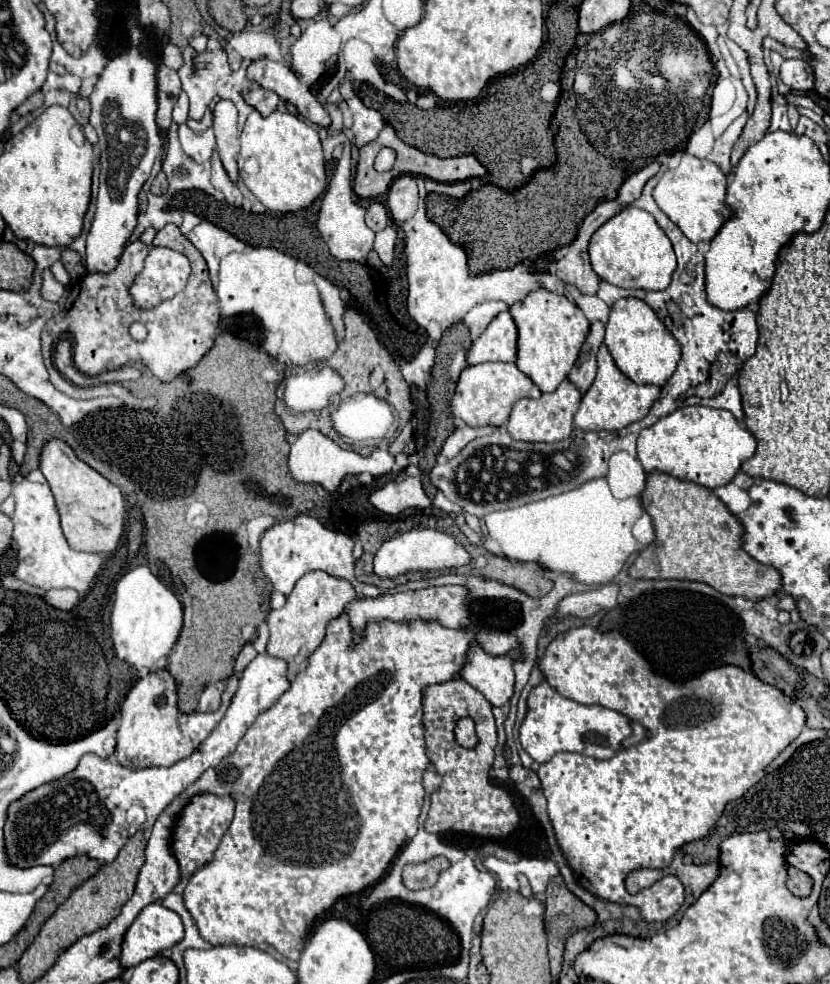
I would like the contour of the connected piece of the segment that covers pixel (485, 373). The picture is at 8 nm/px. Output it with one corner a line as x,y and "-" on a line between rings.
486,362
476,366
466,366
460,374
456,392
452,396
452,414
454,418
464,420
472,428
480,426
504,426
510,418
512,406
520,398
540,398
538,386
522,374
516,364
502,364
502,362

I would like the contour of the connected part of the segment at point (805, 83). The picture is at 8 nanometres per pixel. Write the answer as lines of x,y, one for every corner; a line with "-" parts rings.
784,60
780,66
780,78
792,90
814,90
814,70
806,60

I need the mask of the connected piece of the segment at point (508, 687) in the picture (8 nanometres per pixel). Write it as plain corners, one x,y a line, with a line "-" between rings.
470,646
470,662
462,670
462,678
486,696
492,706
504,706
514,694
514,672
508,656
488,656
480,646

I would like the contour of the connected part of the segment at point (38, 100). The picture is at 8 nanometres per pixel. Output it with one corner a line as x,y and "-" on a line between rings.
36,92
36,94
32,94
16,112
20,114
20,116
24,116
24,114
28,114
28,112
32,112
32,110
36,110
36,108
40,108
42,106
42,102
44,102
44,96
42,96
42,92

